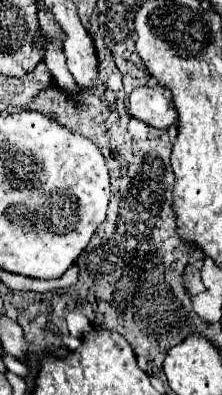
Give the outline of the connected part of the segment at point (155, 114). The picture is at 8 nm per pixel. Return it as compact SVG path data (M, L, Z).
M144 85L134 89L130 93L130 113L132 117L156 129L168 129L172 125L178 125L178 115L172 107L170 93L160 85Z

